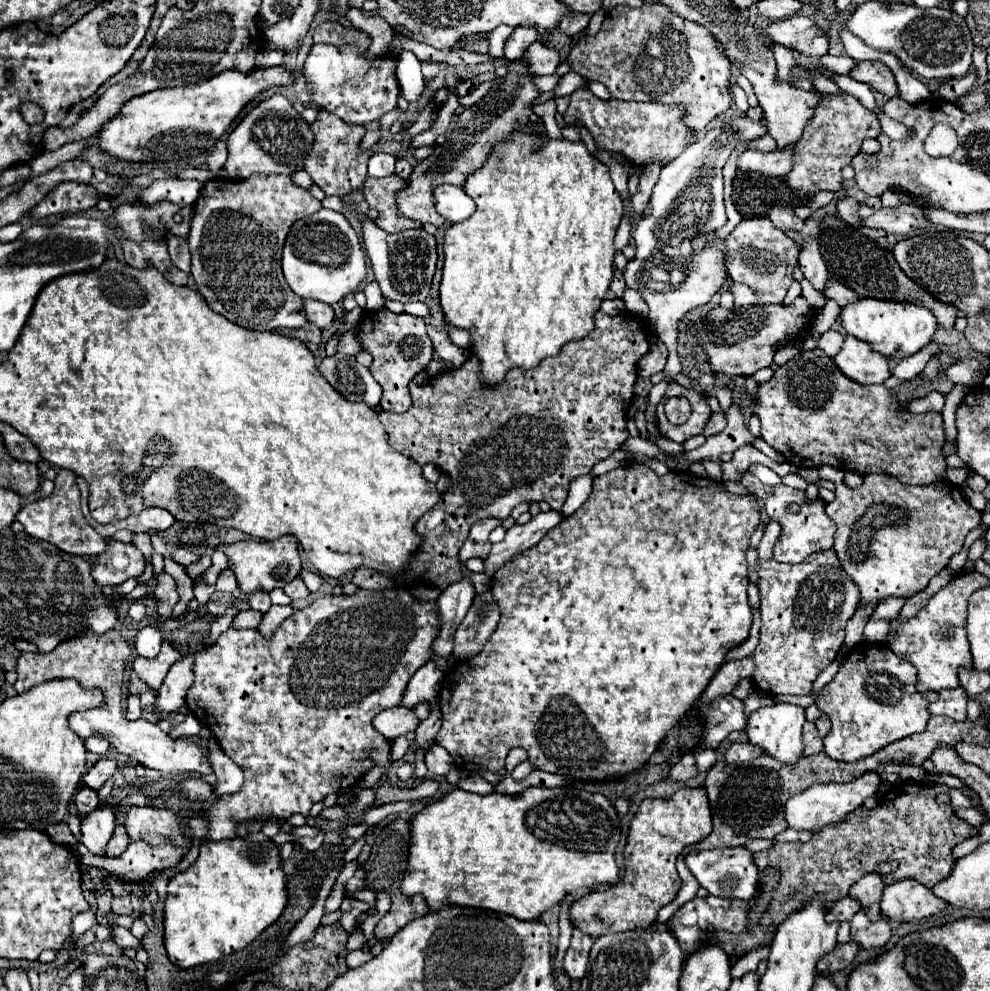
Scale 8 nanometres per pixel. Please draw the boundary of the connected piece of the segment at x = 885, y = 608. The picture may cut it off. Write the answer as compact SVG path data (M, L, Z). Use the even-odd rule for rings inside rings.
M887 598L883 604L879 604L873 612L871 618L885 618L885 620L891 620L893 616L899 614L899 610L903 608L903 604L907 602L909 598Z

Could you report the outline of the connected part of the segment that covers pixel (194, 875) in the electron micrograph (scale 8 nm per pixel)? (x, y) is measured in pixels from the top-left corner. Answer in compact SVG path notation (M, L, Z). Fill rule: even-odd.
M259 832L259 842L249 838L233 838L221 842L205 842L199 848L199 858L183 872L177 872L167 884L165 900L165 950L177 968L195 968L221 960L237 950L249 946L265 928L269 928L287 906L285 876L281 872L281 858L277 846Z

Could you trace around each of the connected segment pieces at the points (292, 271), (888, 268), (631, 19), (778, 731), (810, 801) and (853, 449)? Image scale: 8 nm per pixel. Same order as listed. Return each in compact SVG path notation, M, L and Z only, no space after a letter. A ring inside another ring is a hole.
M321 208L317 214L297 220L283 246L283 276L289 288L301 298L313 298L325 304L337 304L347 294L357 292L365 284L365 254L359 246L357 232L349 226L341 212Z
M825 216L821 220L821 238L819 238L819 244L821 244L821 254L823 254L823 260L827 264L831 280L849 286L861 298L877 298L877 300L891 300L891 302L921 304L927 310L931 310L931 314L937 318L937 322L939 322L941 328L945 328L945 330L953 328L955 318L957 318L957 308L935 300L921 286L917 286L915 282L911 282L901 272L901 268L897 266L893 254L889 250L877 246L875 242L869 242L857 228L845 224L837 216Z
M643 4L641 8L615 6L603 20L601 30L593 38L585 38L575 42L567 60L573 70L581 74L589 82L603 82L611 96L617 100L637 100L637 102L663 102L663 104L685 104L687 116L685 124L693 130L703 130L715 116L723 114L731 104L729 78L731 78L731 62L723 56L719 42L705 30L689 20L683 20L671 14L661 4ZM677 40L687 40L687 74L679 74L671 68L671 54Z
M773 704L751 712L747 718L747 736L749 742L763 748L763 754L773 756L781 764L793 766L803 756L803 742L801 742L801 728L805 724L805 710L793 704Z
M865 772L857 780L849 784L813 784L809 790L791 796L785 802L785 820L787 826L793 830L807 830L811 834L817 834L825 826L839 824L845 820L847 814L851 814L855 808L859 808L865 798L873 796L877 792L877 786L881 784L879 776L875 772Z
M819 348L801 352L785 366L779 366L773 378L759 386L757 400L749 394L743 396L741 406L761 420L761 438L773 446L789 464L801 468L833 466L845 472L857 474L887 474L901 484L931 484L945 478L945 456L941 452L945 444L943 420L939 412L927 414L903 414L895 396L883 386L861 386L845 378L829 356Z

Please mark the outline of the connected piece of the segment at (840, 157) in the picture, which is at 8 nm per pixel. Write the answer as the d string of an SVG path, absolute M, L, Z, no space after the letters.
M845 92L823 94L823 100L817 104L817 112L813 112L813 118L807 122L801 140L795 144L793 168L783 176L783 180L803 200L821 190L837 192L843 184L841 170L851 164L853 156L857 156L861 142L865 138L877 138L879 134L881 124L877 116L867 110L855 96Z

